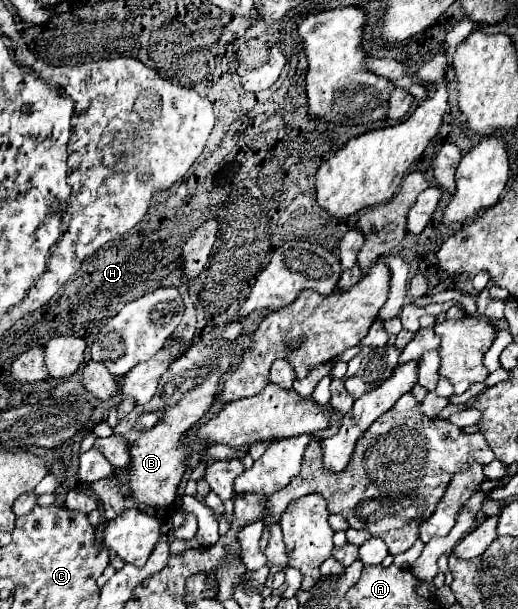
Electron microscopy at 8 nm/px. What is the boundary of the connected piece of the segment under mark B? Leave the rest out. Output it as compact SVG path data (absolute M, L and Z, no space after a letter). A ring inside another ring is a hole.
M215 339L211 343L195 343L181 359L171 365L173 369L161 377L157 395L147 405L137 407L123 421L119 421L115 433L123 435L129 441L129 485L131 497L135 501L149 507L167 507L173 503L177 487L185 475L187 461L191 457L191 449L185 443L185 437L215 403L221 375L233 367L233 361L237 357L239 353L235 351L235 345L231 345L231 341ZM145 413L161 413L161 421L151 429L145 429L141 425L141 415Z

